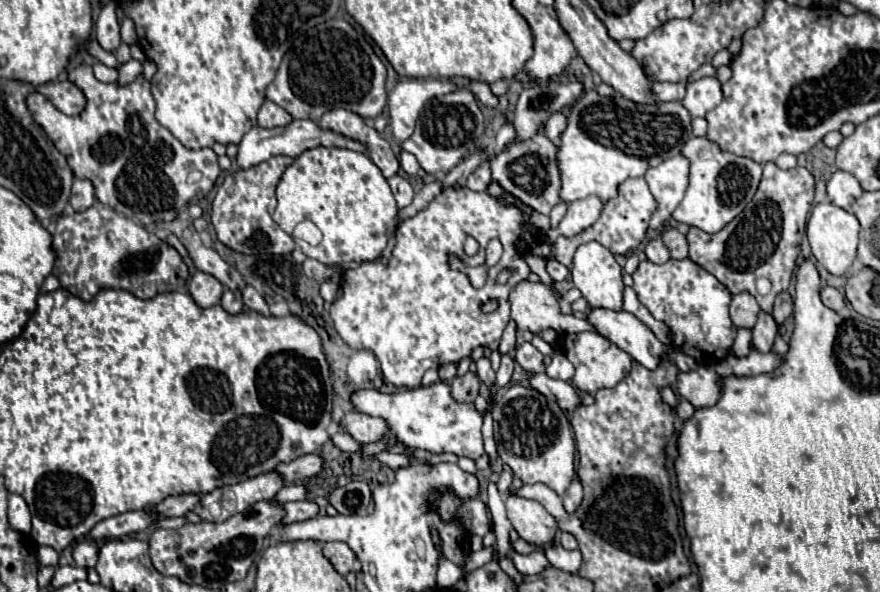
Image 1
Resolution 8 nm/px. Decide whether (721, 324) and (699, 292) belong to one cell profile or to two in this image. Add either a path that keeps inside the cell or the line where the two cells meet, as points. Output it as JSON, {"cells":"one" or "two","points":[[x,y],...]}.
{"cells":"one","points":[[713,306]]}

